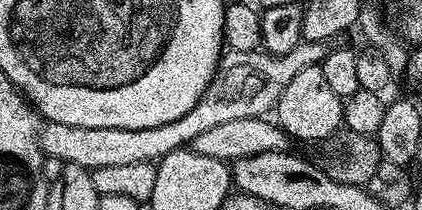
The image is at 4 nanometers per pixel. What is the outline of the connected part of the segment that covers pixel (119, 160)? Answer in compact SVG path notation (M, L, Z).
M304 41L298 42L292 51L277 57L274 53L259 51L236 51L227 48L221 59L218 61L218 69L213 79L208 83L204 95L186 115L180 115L178 119L172 119L172 123L164 123L160 127L144 127L143 129L125 129L124 127L72 127L68 123L56 123L51 121L41 126L38 142L43 154L52 159L60 159L68 165L95 169L96 167L113 167L127 165L128 163L159 162L164 155L168 155L177 149L184 149L189 146L190 140L203 131L209 131L220 123L229 123L231 119L248 119L249 117L266 117L267 114L277 106L284 87L288 87L289 81L304 67L321 65L322 60L330 54L332 45L329 41Z

